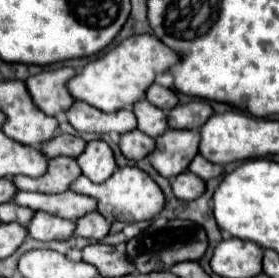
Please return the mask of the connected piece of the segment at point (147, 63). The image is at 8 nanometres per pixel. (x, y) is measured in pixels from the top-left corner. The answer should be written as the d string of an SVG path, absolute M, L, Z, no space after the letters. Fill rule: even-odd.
M153 34L129 36L127 40L119 42L115 48L103 52L99 58L89 60L67 82L67 90L75 100L87 102L103 112L115 112L133 106L145 94L147 86L153 84L153 78L157 74L167 72L175 62L179 62L179 56L163 42L159 42Z

